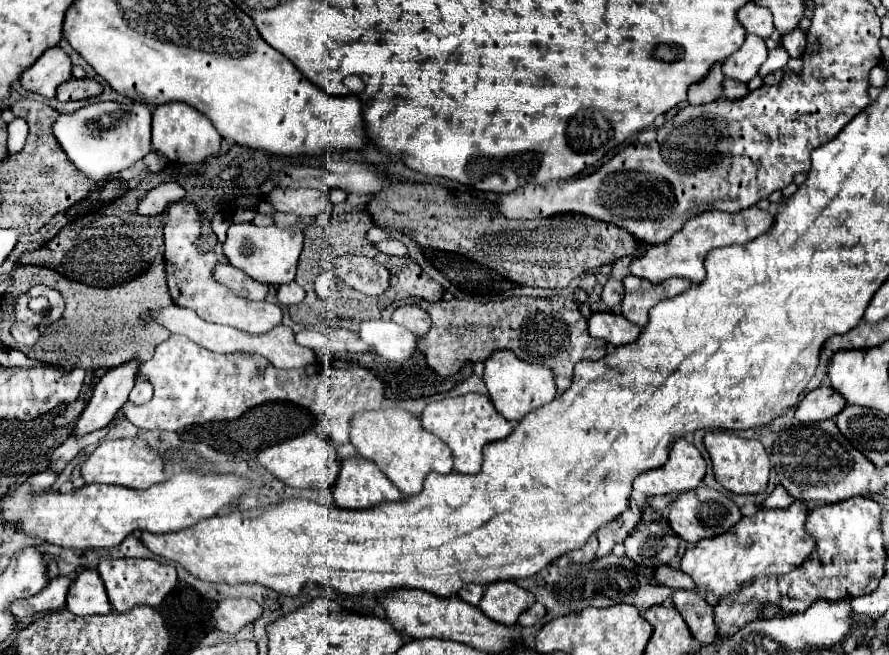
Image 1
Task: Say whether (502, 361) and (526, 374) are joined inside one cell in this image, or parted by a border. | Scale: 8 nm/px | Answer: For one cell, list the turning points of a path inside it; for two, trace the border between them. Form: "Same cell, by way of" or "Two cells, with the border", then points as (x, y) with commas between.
Same cell, by way of (514, 371)

